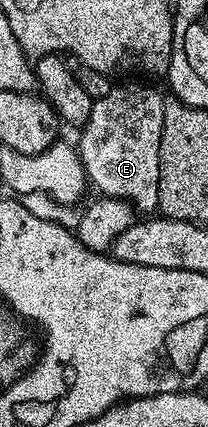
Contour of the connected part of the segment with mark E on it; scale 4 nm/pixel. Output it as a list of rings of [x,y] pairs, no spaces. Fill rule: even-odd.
[[[132,82],[130,86],[115,87],[104,98],[93,101],[90,118],[84,124],[78,143],[80,160],[87,172],[89,183],[98,188],[101,195],[127,200],[139,213],[153,213],[158,207],[158,182],[161,176],[161,138],[162,125],[167,104],[156,89]]]

